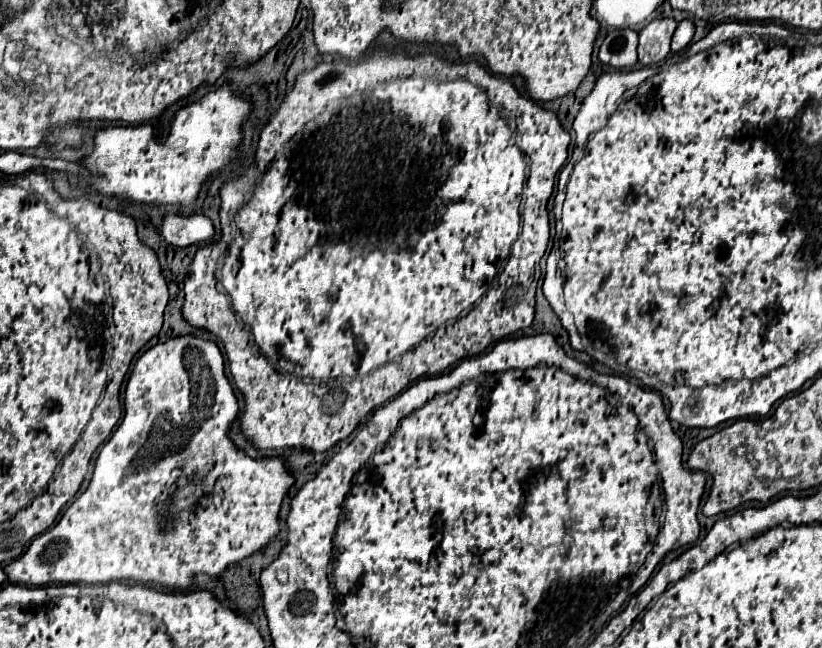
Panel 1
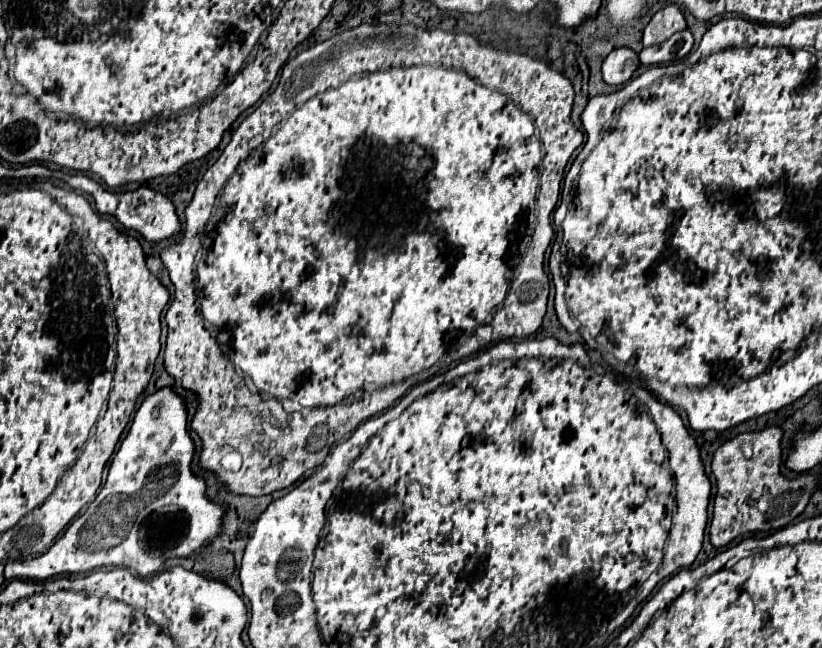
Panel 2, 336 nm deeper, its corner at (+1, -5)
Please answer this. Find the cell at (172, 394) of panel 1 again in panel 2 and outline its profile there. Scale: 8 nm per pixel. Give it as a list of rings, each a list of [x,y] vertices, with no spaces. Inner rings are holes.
[[[163,387],[143,399],[135,411],[131,429],[115,453],[107,481],[97,493],[95,501],[87,507],[85,515],[77,517],[63,537],[45,553],[29,561],[13,561],[5,565],[5,577],[11,579],[37,579],[45,581],[59,573],[89,573],[99,567],[127,567],[141,577],[157,573],[169,557],[189,557],[197,549],[211,543],[223,533],[223,519],[229,509],[227,503],[213,501],[207,495],[207,481],[191,473],[195,443],[187,429],[187,403],[185,397]]]

